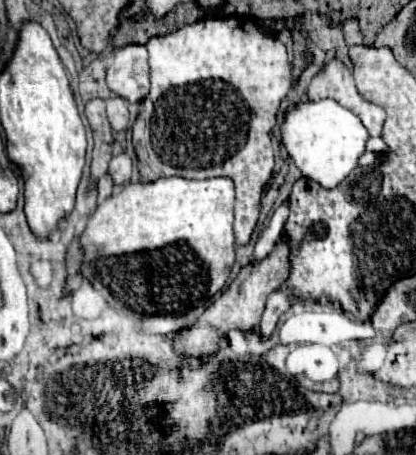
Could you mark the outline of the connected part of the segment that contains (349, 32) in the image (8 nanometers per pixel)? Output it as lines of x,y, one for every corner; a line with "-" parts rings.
348,17
342,21
342,33
344,33
346,45
362,45
362,33
354,17

